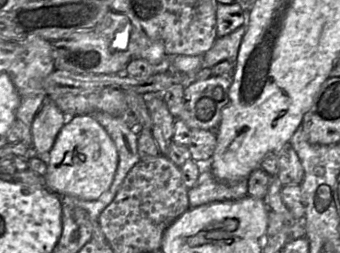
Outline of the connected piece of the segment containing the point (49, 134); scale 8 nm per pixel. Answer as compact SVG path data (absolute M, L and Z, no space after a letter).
M46 99L32 123L32 147L37 157L48 165L49 152L52 149L58 133L64 124L73 119L73 116L64 115L55 102Z

